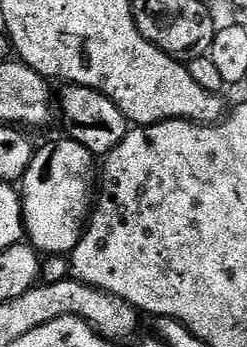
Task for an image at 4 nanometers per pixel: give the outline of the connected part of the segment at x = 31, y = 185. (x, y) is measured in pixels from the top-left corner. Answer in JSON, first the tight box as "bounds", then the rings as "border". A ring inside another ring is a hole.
{"bounds":[18,137,94,256],"border":[[[67,137],[44,143],[41,147],[39,144],[33,150],[32,160],[23,179],[19,180],[18,190],[25,232],[30,236],[31,246],[41,256],[67,256],[80,244],[90,215],[88,194],[94,191],[92,163],[93,155],[81,143]]]}

